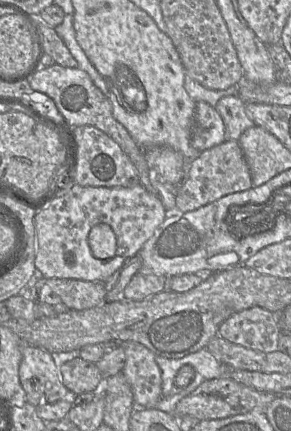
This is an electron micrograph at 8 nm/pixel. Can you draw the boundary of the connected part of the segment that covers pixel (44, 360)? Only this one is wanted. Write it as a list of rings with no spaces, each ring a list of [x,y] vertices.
[[[23,343],[21,353],[19,381],[23,389],[23,400],[35,407],[60,400],[73,404],[73,394],[60,380],[57,356]]]

